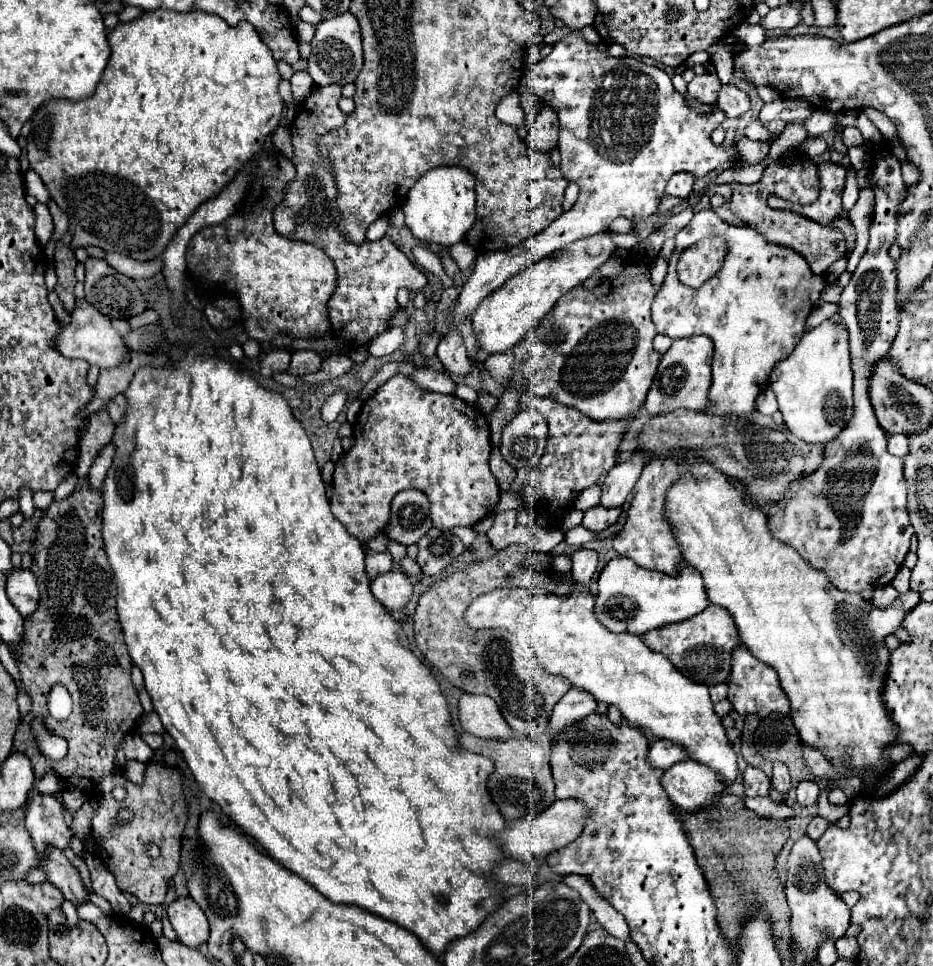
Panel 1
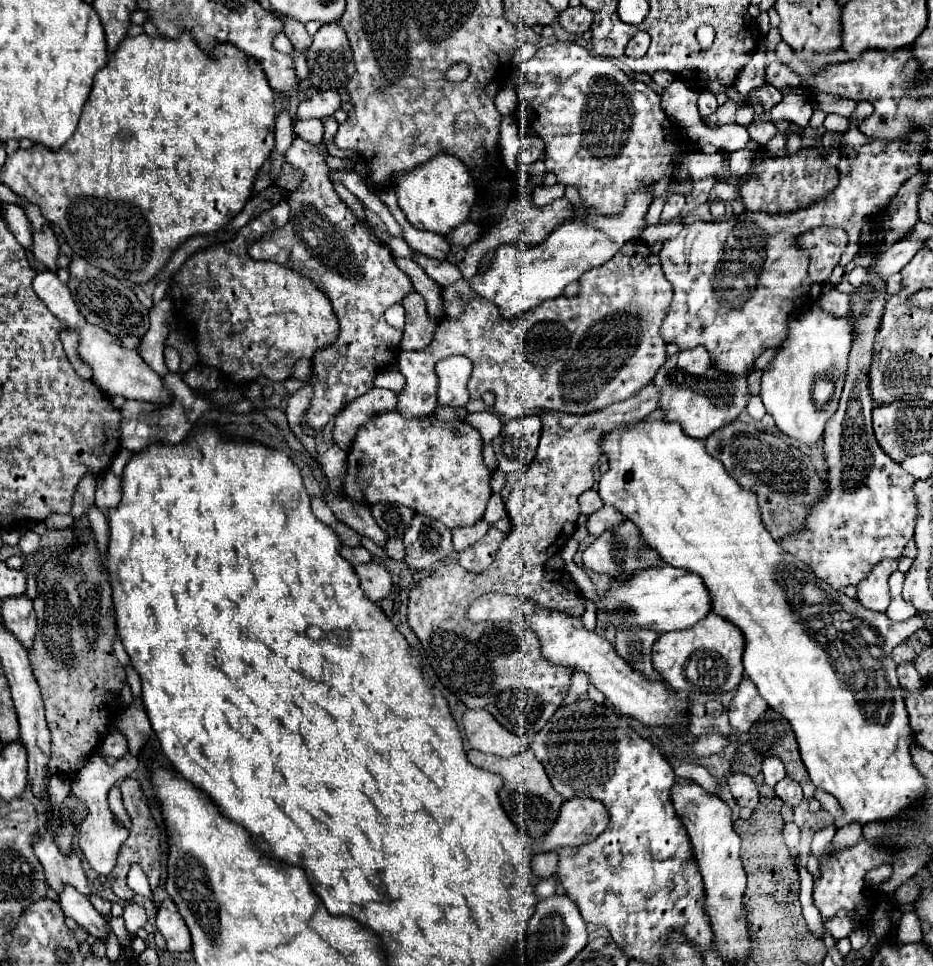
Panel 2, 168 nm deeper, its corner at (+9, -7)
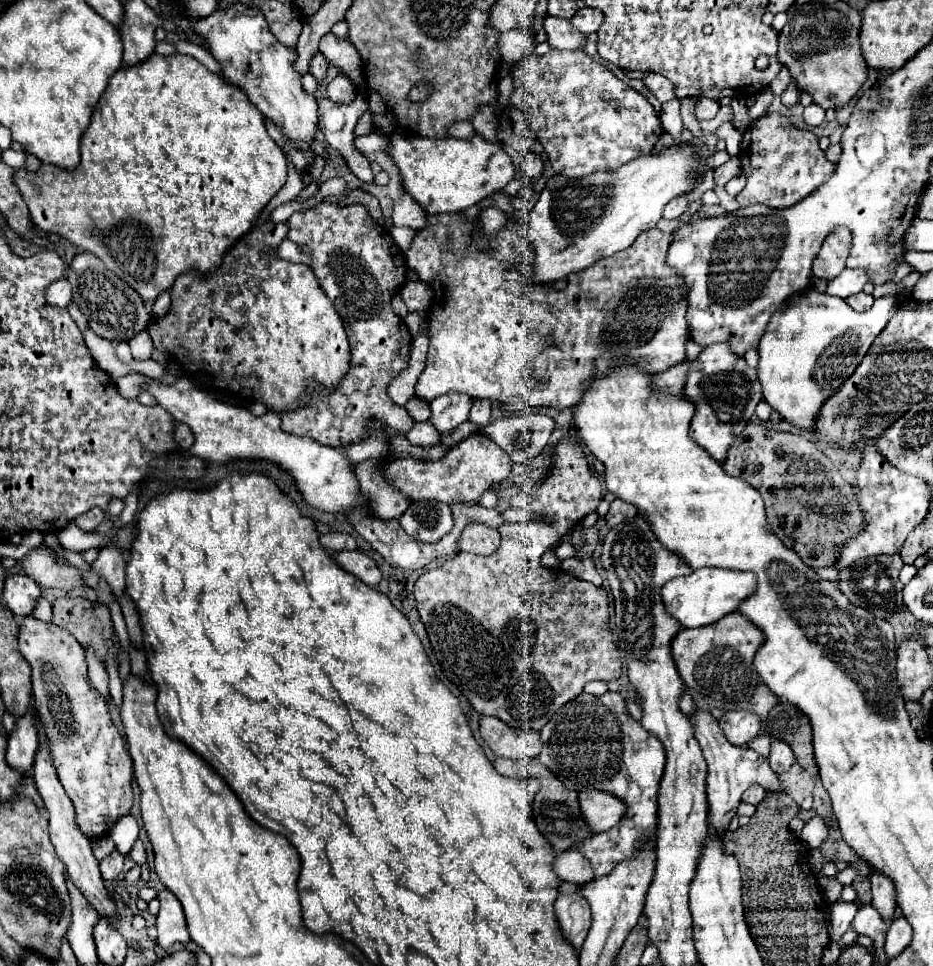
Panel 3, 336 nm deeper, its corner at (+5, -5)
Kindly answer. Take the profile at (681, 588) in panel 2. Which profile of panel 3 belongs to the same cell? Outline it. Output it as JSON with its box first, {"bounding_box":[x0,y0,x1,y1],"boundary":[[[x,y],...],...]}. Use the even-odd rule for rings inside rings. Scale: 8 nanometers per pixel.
{"bounding_box":[663,567,757,627],"boundary":[[[705,567],[697,569],[687,577],[677,577],[669,581],[663,589],[665,607],[683,627],[705,627],[713,625],[721,617],[735,613],[739,605],[751,597],[757,589],[757,575],[751,571],[731,571],[731,569],[717,569]]]}

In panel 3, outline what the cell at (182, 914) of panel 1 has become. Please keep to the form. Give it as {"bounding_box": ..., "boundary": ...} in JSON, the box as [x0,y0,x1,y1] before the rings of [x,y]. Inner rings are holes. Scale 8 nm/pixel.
{"bounding_box":[157,889,191,949],"boundary":[[[163,889],[159,891],[159,915],[157,915],[157,941],[163,949],[173,947],[175,943],[183,943],[187,945],[191,941],[189,931],[187,931],[187,923],[185,923],[185,915],[183,915],[183,907],[179,903],[179,899],[169,891]]]}

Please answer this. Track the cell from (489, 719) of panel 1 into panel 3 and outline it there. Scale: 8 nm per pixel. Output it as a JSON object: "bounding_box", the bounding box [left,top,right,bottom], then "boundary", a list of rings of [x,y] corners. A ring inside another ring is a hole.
{"bounding_box":[481,717,541,759],"boundary":[[[481,717],[481,737],[497,757],[535,759],[541,753],[539,731],[509,727],[497,717]]]}

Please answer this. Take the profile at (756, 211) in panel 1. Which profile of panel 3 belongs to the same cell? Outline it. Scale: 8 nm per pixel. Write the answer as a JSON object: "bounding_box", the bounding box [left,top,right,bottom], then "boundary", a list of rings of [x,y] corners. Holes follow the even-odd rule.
{"bounding_box":[813,227,851,279],"boundary":[[[837,227],[825,239],[819,255],[813,261],[813,275],[819,279],[835,279],[845,269],[845,259],[851,249],[851,233],[845,227]]]}

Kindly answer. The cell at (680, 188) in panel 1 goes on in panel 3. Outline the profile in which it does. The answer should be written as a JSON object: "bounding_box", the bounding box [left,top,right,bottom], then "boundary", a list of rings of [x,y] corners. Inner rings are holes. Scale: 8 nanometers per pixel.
{"bounding_box":[663,197,689,219],"boundary":[[[677,197],[677,199],[673,199],[673,201],[669,201],[669,203],[665,205],[663,217],[665,217],[665,219],[679,219],[679,217],[685,213],[687,205],[689,205],[687,197]]]}

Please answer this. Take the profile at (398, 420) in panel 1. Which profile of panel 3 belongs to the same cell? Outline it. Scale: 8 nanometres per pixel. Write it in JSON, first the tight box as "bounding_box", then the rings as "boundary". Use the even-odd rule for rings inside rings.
{"bounding_box":[385,433,513,505],"boundary":[[[473,433],[455,447],[451,447],[439,461],[417,461],[417,459],[397,459],[389,457],[385,465],[385,477],[403,495],[413,501],[445,501],[453,505],[457,501],[479,503],[479,497],[493,483],[509,477],[513,469],[511,457],[499,449],[497,443],[489,441],[481,433]]]}

